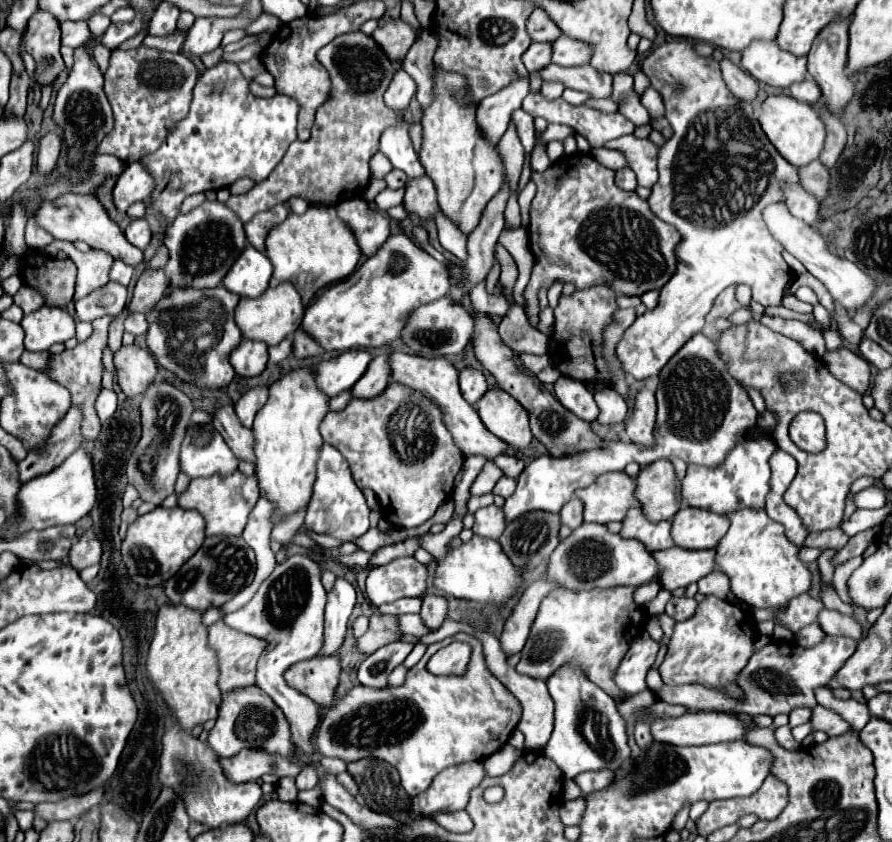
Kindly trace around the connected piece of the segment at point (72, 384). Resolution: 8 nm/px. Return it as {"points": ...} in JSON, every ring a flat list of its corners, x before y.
{"points":[[101,317,97,321,93,321,93,333,89,339,85,339,83,343,77,343,75,349,67,349,61,355,53,355,51,357,51,367,49,367,49,375,61,383,65,389,69,389,71,397,73,397,73,405,81,405,83,409,83,423,81,423,81,431,83,431,83,439,95,439,99,435,101,423,99,417,95,413,95,399,97,393,101,389,101,355,103,355,103,347,107,345,107,327,113,321,113,317]]}

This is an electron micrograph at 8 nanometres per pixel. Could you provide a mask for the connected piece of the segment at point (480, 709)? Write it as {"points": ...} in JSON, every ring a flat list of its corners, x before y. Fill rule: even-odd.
{"points":[[457,633,439,643,429,645,423,659,407,671,407,679,401,687,373,689,373,687,357,685,343,699,335,701,329,709,321,713,321,725,317,731,315,745,321,755,339,757,345,759,347,763,357,761,361,757,377,757,391,763,399,771,401,785,407,791,407,795,415,797,421,791,425,791,431,785,433,777,443,769,451,765,459,765,463,761,483,761,485,757,499,751,505,745,507,735,511,735,513,729,517,727,519,719,521,719,521,705,517,703,517,699,513,699,513,695,509,695,509,691,505,691,505,687,501,687,499,679,489,675,489,669,485,667,481,643,473,635],[451,641,465,641,473,647,465,675,437,677,429,673,427,661,431,659,431,655,435,655,441,647,449,645]]}

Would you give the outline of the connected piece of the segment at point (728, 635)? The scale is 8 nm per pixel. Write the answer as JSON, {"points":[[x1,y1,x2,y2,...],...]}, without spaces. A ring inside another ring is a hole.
{"points":[[705,597,699,603,697,613,675,625,675,633,669,641,669,649,665,661,659,669,663,681,667,685,685,685,685,683,701,683,703,687,715,687,729,697,743,699,741,687,737,687,737,677,749,657,753,655,756,628,753,620,747,619,745,611,739,605,723,601,719,597]]}

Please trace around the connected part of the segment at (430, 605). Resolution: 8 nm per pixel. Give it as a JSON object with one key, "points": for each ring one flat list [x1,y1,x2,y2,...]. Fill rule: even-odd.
{"points":[[425,595,421,607,421,619,427,627,437,631,447,615,447,599,441,595]]}

